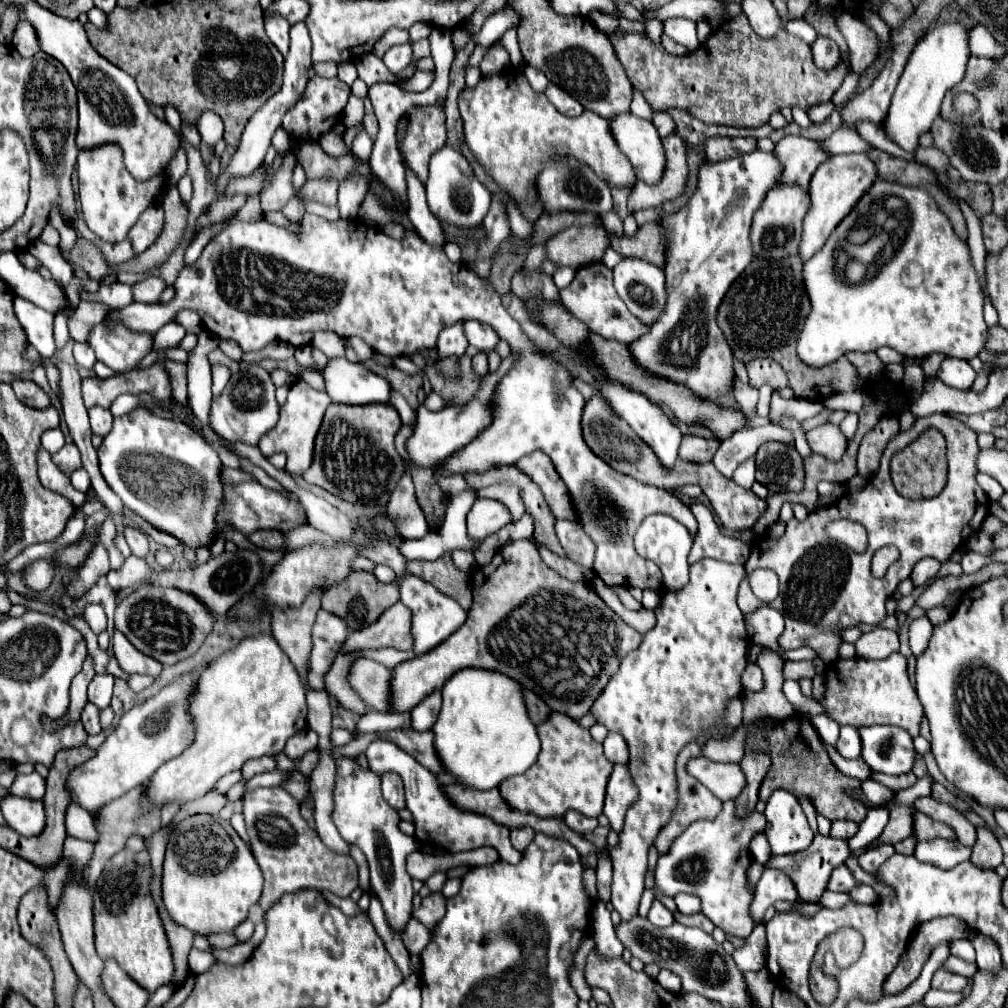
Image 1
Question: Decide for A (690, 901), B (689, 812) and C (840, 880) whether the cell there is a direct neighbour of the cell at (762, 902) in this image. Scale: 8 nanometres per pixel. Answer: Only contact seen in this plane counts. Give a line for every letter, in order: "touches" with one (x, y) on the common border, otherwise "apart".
A: apart
B: apart
C: apart

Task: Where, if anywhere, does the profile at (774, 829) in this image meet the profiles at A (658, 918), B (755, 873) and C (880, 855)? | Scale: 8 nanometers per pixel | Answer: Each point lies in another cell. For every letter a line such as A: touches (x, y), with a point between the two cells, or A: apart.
A: apart
B: apart
C: apart

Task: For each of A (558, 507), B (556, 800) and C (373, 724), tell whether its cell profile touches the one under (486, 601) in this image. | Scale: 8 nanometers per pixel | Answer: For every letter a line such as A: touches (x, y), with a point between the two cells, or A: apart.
A: apart
B: touches (565, 714)
C: touches (402, 712)

